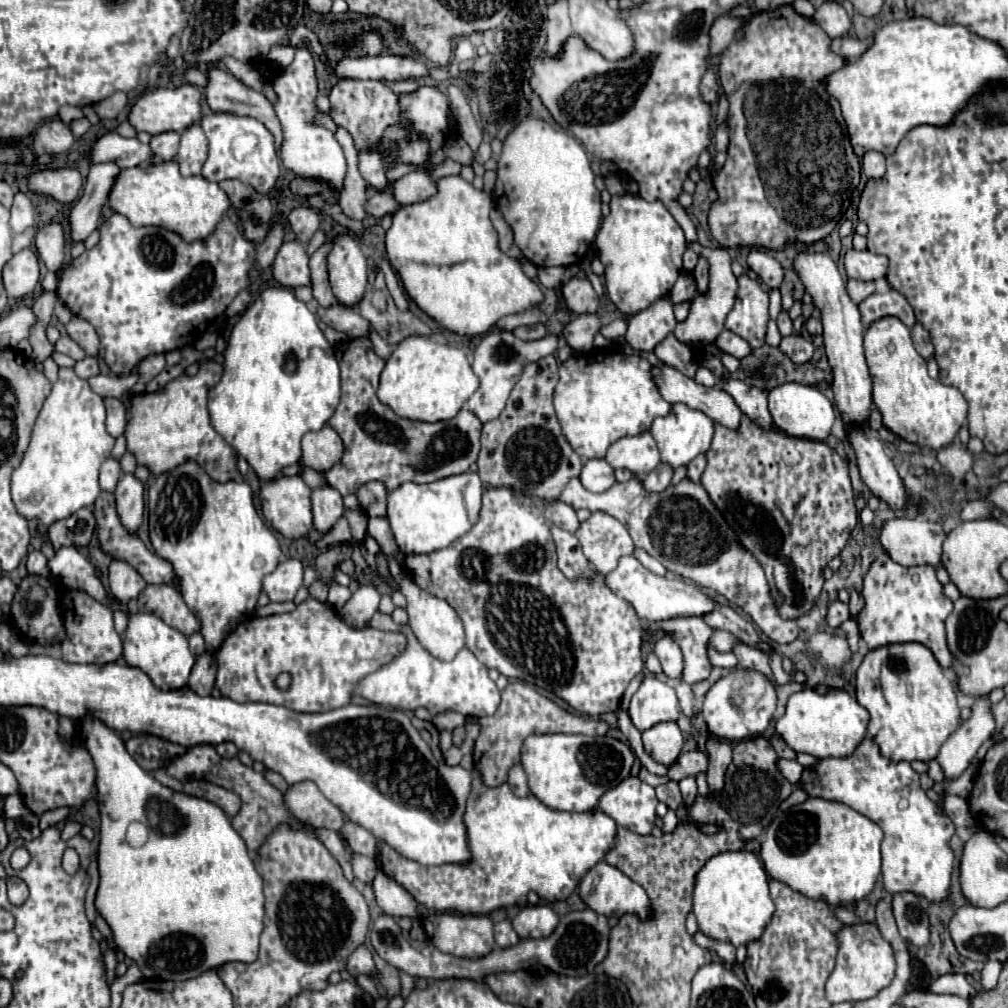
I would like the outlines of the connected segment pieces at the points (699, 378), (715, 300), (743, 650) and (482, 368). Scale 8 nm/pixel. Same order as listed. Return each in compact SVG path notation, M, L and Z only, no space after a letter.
M699 366L697 368L697 374L695 374L695 378L693 378L697 384L703 384L703 386L715 386L715 376L705 368L705 366Z
M687 242L691 250L695 250L697 254L705 256L709 260L709 288L707 292L703 294L697 294L691 302L689 302L689 316L679 322L673 330L673 334L677 336L679 342L687 344L691 350L693 350L693 356L695 356L695 362L701 360L701 352L695 350L699 348L699 344L713 344L717 340L717 336L723 332L723 324L725 324L725 318L727 314L731 312L733 304L735 304L735 294L737 294L737 278L735 274L731 272L731 258L727 254L727 250L723 248L703 248L701 244L697 242Z
M747 644L737 646L737 648L733 650L733 654L737 656L737 660L739 660L739 666L741 666L741 668L757 670L757 672L765 674L765 676L769 678L769 682L771 682L771 684L775 684L775 680L771 680L771 678L773 678L773 672L771 672L771 668L769 668L767 654L763 654L761 650L755 650L755 648L747 646Z
M493 330L489 334L483 336L481 344L475 348L475 360L473 360L473 372L479 376L481 380L481 386L477 388L477 392L469 398L467 402L467 408L481 420L481 422L489 422L489 420L495 420L503 408L505 408L505 402L511 394L511 388L515 386L515 382L519 380L521 372L523 372L523 366L529 364L529 362L535 362L543 356L549 356L557 350L557 342L559 338L555 334L549 334L541 340L533 340L533 342L525 342L525 340L519 340L515 338L511 332L507 330Z

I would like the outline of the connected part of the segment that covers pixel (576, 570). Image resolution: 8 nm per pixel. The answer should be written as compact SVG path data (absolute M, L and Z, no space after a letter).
M551 524L551 536L557 546L559 570L565 576L577 578L577 576L593 576L595 574L589 560L583 556L583 550L579 548L579 540L571 532L565 532L559 526Z

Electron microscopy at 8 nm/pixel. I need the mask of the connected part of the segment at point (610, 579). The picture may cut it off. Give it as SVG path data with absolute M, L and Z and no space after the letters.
M623 556L623 560L619 560L619 566L613 572L609 572L605 576L605 580L607 580L607 586L617 596L623 596L623 600L627 600L635 606L635 610L639 612L639 618L643 622L669 620L669 618L677 618L677 616L705 616L717 604L717 600L713 596L709 596L695 584L683 582L681 578L667 580L663 576L649 572L635 556Z

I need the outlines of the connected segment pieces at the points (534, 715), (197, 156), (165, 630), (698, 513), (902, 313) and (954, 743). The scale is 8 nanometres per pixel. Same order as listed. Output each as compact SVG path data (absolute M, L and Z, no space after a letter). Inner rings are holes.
M511 682L503 692L501 692L501 704L493 716L467 716L465 722L477 722L481 726L481 732L475 740L473 748L473 762L475 770L481 774L481 780L487 786L501 786L507 780L509 770L519 764L519 754L523 740L529 734L555 734L555 732L565 732L565 734L587 734L587 736L603 736L611 726L605 724L599 718L591 716L581 716L581 714L571 714L563 708L559 708L555 702L549 698L541 696L535 692L533 686L525 682Z
M195 124L181 134L181 144L175 162L181 166L183 176L195 176L201 172L205 160L207 160L207 138L201 126Z
M137 612L129 616L129 626L123 634L123 648L125 648L123 652L125 662L137 668L143 668L143 672L151 676L151 682L157 688L175 690L187 684L189 672L195 662L195 656L191 654L189 644L187 644L187 636L183 636L179 630L165 624L159 616L149 614L149 612Z
M633 474L627 482L615 482L609 490L595 494L587 492L579 478L573 478L561 494L561 502L571 508L587 508L591 512L607 512L623 522L637 548L657 558L667 570L693 580L699 586L711 588L725 596L731 604L743 608L765 636L779 644L789 644L799 638L797 620L785 620L777 614L771 588L759 560L741 546L735 530L723 518L719 508L711 502L705 488L689 478L683 478L675 486L667 486L659 494L647 494L643 482ZM713 532L713 534L711 534Z
M889 290L885 294L871 294L867 300L863 300L863 304L859 304L859 312L865 324L871 324L883 316L895 316L907 328L915 324L913 308L905 300L905 296L899 294L897 290Z
M977 698L971 708L973 714L965 720L941 746L937 762L943 768L947 778L957 778L965 772L965 768L975 758L979 746L991 736L995 730L995 720L991 720L991 702L987 698Z

